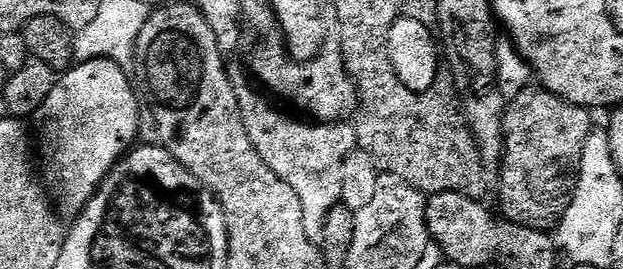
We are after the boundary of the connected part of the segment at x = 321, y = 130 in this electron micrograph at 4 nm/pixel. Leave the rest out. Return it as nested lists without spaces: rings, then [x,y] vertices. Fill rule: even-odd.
[[[230,66],[228,72],[233,92],[239,101],[241,120],[245,123],[259,157],[263,157],[265,164],[279,178],[287,181],[291,189],[295,189],[303,205],[303,229],[309,239],[320,240],[327,221],[327,213],[331,213],[331,209],[341,203],[343,165],[346,157],[357,147],[356,126],[345,121],[336,125],[296,123],[295,120],[280,115],[267,100],[260,99],[249,88],[250,76],[247,71],[245,76],[243,68]]]

